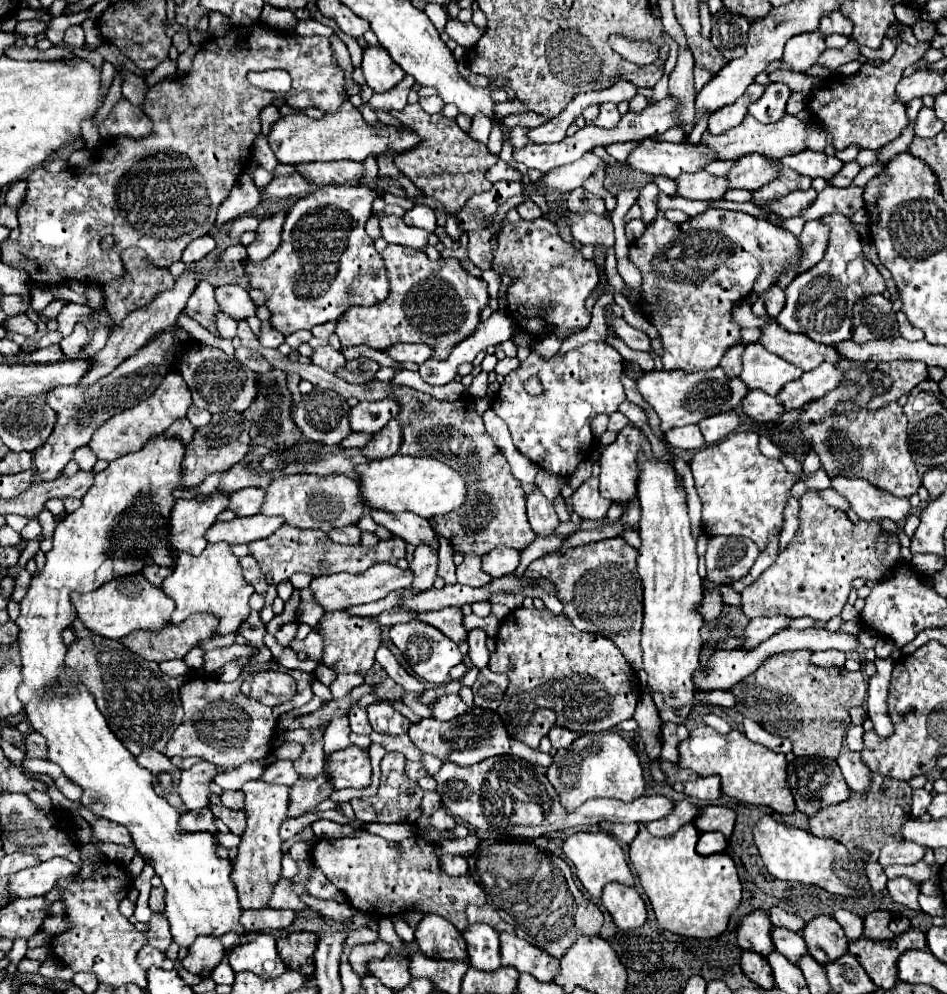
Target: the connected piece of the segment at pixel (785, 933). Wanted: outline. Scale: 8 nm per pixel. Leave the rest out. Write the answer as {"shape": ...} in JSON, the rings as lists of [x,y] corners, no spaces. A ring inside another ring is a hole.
{"shape":[[[774,928],[772,940],[776,944],[776,950],[794,964],[798,964],[798,960],[808,952],[806,944],[802,940],[802,934],[798,934],[798,932],[790,932],[786,928]]]}

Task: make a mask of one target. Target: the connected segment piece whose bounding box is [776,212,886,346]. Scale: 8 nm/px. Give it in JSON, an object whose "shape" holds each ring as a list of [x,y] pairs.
{"shape":[[[832,212],[820,220],[830,228],[826,254],[816,266],[794,278],[794,282],[786,288],[786,306],[776,320],[790,332],[802,332],[814,342],[834,346],[852,338],[852,306],[860,298],[882,294],[886,286],[878,268],[864,256],[860,236],[850,218],[840,212]]]}

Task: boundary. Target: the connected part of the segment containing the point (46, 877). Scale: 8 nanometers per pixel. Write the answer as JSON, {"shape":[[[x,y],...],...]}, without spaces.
{"shape":[[[52,858],[34,868],[26,868],[8,880],[8,892],[12,898],[44,896],[54,888],[56,878],[76,872],[76,866],[64,858]]]}

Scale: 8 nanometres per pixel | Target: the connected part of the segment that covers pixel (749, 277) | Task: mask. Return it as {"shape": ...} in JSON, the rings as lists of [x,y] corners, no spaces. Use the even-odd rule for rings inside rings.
{"shape":[[[706,210],[704,214],[692,218],[684,224],[672,224],[664,216],[658,218],[646,228],[646,232],[630,244],[628,260],[642,272],[642,288],[640,288],[640,310],[652,322],[662,336],[664,344],[664,368],[666,370],[712,370],[720,364],[722,356],[730,350],[730,346],[742,344],[740,326],[732,318],[732,310],[736,302],[752,292],[752,286],[760,274],[760,264],[764,260],[782,260],[786,266],[792,258],[798,256],[798,240],[792,232],[784,232],[774,224],[768,224],[764,218],[754,218],[746,212],[728,212],[716,210],[716,226],[714,226],[714,210]],[[688,232],[700,232],[702,236],[688,246]],[[670,248],[682,248],[684,258],[668,258]]]}

